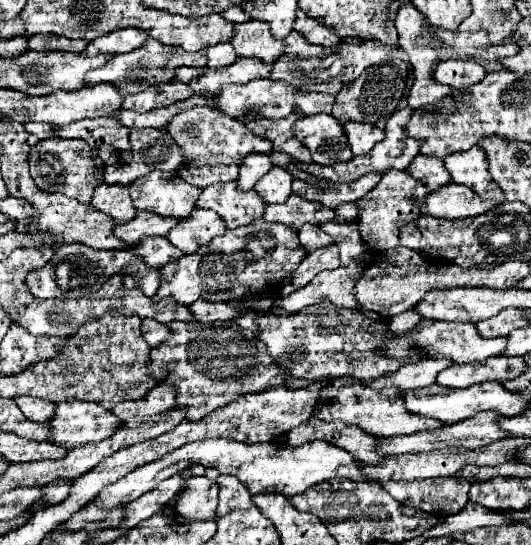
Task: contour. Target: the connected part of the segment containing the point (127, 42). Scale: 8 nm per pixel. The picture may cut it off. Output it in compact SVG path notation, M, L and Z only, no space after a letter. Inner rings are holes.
M127 28L127 30L115 30L113 34L103 34L99 38L95 38L95 42L89 42L89 46L85 48L85 54L101 54L101 52L111 52L111 54L119 54L119 52L131 52L139 46L143 46L143 42L147 40L147 32L145 30L137 30L137 28Z

